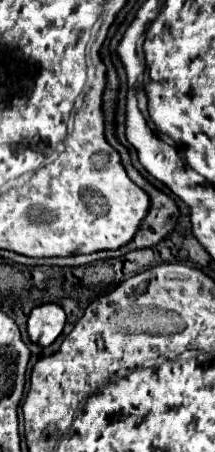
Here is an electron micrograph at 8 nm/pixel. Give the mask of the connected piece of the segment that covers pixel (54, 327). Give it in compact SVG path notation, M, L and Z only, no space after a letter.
M44 304L34 308L26 328L30 342L42 348L50 346L60 336L64 322L66 322L66 314L58 304Z

